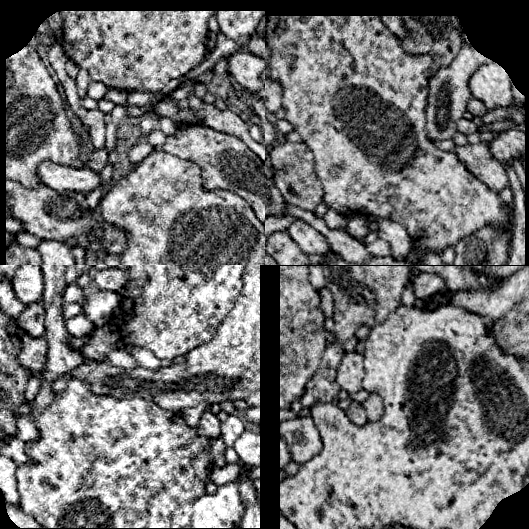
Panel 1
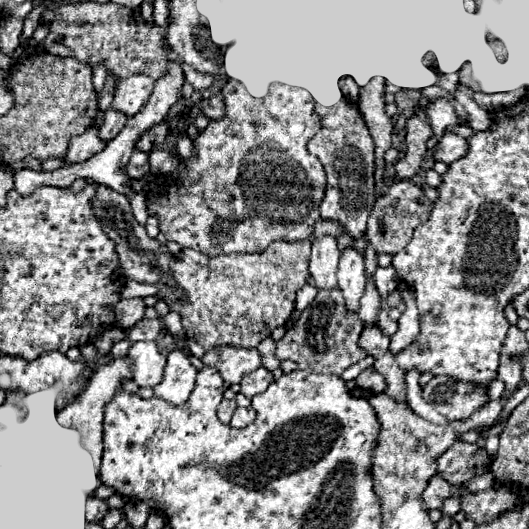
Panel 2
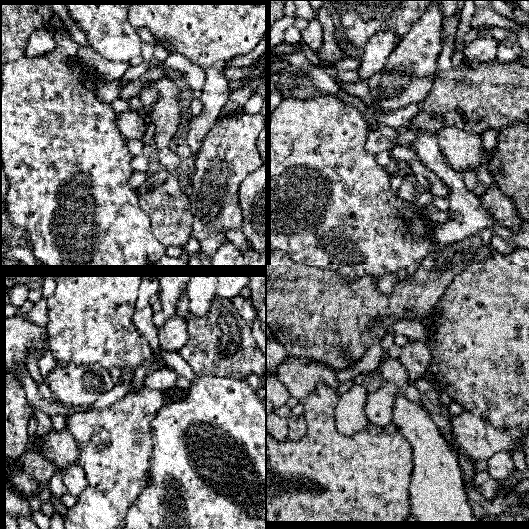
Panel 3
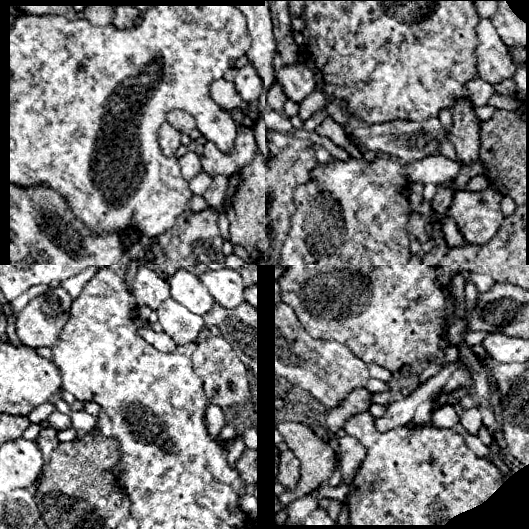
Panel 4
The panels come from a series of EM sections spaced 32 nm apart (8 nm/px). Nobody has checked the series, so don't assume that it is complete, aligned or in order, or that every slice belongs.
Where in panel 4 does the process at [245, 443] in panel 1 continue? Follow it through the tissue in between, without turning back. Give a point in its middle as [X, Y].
[247, 83]

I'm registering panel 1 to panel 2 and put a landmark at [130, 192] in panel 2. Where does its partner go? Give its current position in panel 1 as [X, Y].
[101, 355]

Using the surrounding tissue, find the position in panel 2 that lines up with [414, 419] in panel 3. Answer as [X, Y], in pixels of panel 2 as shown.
[113, 375]

